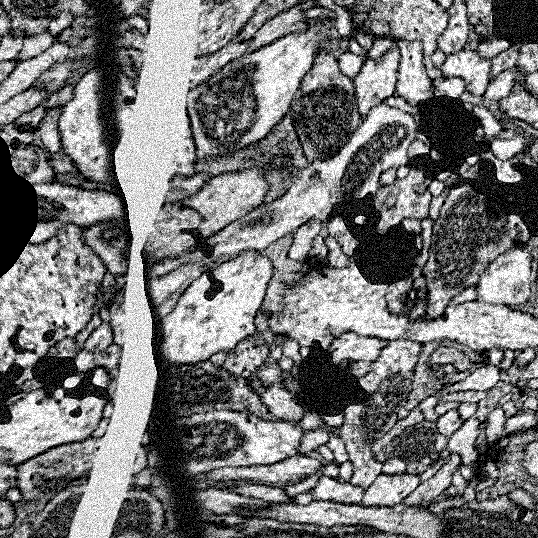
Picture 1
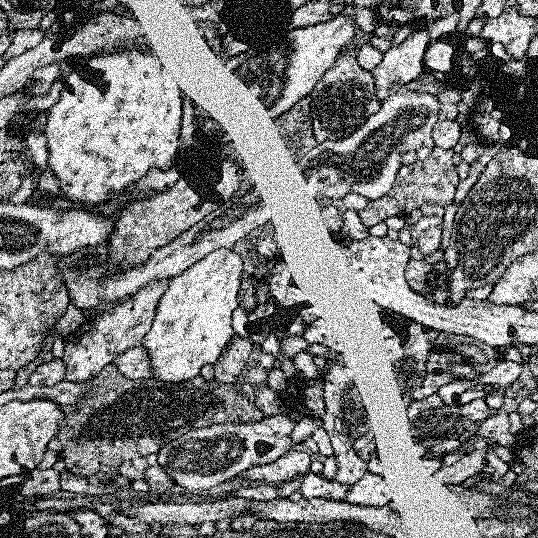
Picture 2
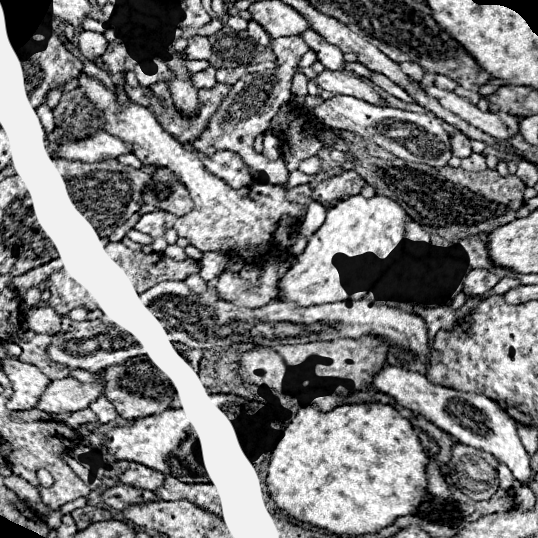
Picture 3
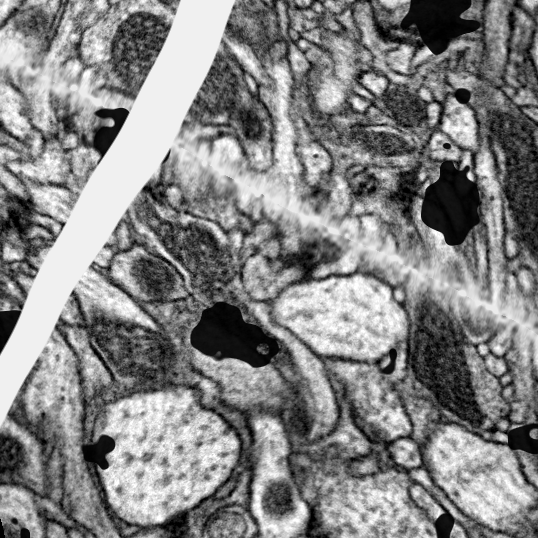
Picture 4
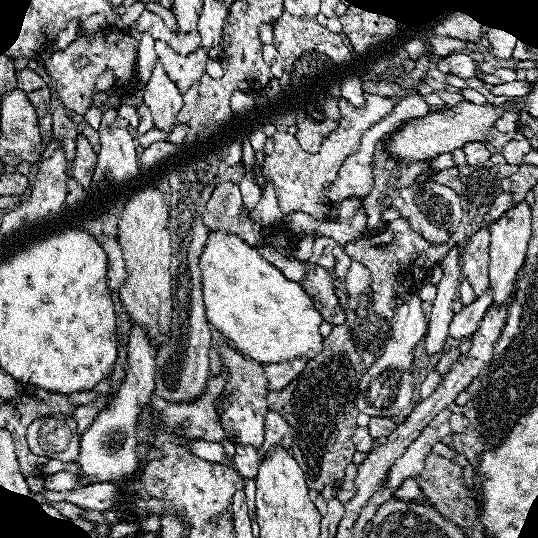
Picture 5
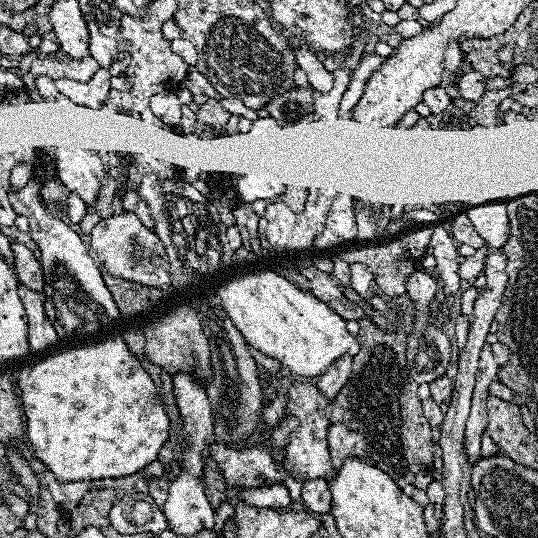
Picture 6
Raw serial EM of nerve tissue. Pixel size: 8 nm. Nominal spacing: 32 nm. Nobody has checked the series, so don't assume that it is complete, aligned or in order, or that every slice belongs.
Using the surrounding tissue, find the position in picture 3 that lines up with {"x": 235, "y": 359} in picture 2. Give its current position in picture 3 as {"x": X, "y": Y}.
{"x": 337, "y": 184}

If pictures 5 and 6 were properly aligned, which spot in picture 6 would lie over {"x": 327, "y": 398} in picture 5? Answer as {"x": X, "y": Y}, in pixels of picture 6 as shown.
{"x": 383, "y": 387}

